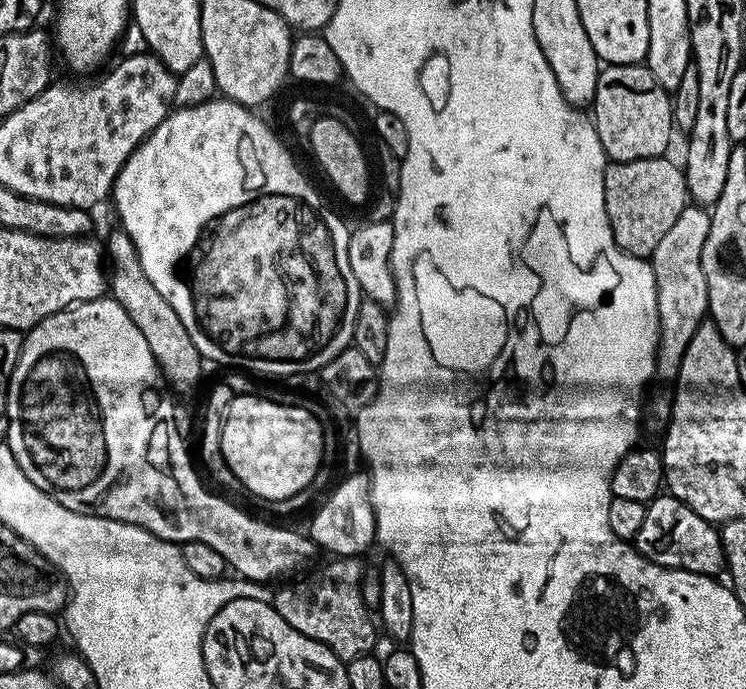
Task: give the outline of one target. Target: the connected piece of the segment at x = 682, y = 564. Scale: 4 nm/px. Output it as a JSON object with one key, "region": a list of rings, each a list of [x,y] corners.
{"region":[[[667,494],[648,501],[646,519],[642,530],[638,530],[634,547],[650,562],[663,568],[685,568],[687,572],[714,577],[719,577],[726,568],[717,525],[706,522],[706,518],[698,518],[690,506]]]}

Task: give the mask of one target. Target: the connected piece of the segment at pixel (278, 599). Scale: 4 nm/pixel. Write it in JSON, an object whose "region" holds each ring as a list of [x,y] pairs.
{"region":[[[332,558],[329,561],[313,576],[305,575],[300,578],[305,580],[285,583],[288,584],[285,588],[277,587],[271,605],[278,610],[278,614],[282,614],[282,618],[286,618],[290,626],[294,626],[294,630],[298,630],[298,634],[306,634],[306,638],[322,642],[322,646],[329,648],[339,660],[347,662],[373,651],[378,624],[360,597],[365,565],[360,565],[361,561],[356,558]]]}

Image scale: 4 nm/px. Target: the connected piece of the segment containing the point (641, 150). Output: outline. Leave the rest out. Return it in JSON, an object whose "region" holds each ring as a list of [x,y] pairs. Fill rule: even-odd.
{"region":[[[610,64],[601,67],[598,90],[590,105],[590,119],[598,130],[598,142],[602,142],[602,150],[609,161],[618,164],[664,156],[672,144],[672,97],[644,64]]]}

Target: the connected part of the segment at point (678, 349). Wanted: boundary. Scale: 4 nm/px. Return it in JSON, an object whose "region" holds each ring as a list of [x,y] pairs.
{"region":[[[695,202],[678,214],[674,226],[658,242],[652,251],[650,263],[656,275],[658,290],[658,314],[660,315],[660,347],[656,358],[656,370],[668,382],[675,381],[682,354],[694,338],[694,330],[705,323],[708,316],[708,287],[706,274],[702,274],[702,246],[706,246],[706,234],[710,234],[710,212]]]}

